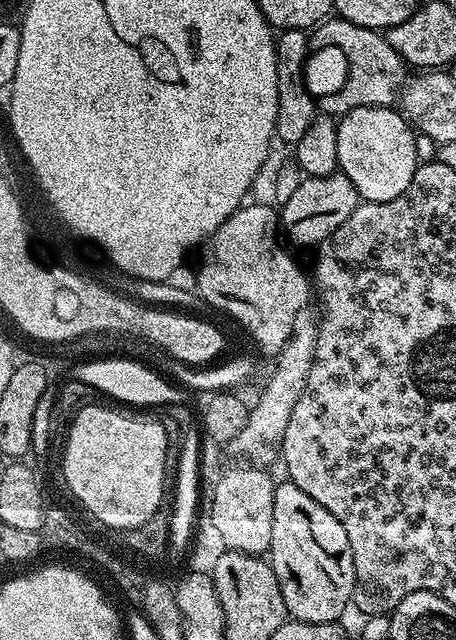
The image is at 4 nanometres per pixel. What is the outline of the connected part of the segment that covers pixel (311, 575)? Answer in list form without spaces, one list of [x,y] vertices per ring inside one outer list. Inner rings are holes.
[[[282,482],[275,485],[273,538],[270,563],[282,590],[282,602],[293,620],[311,624],[335,624],[352,604],[356,589],[354,558],[342,522],[318,506],[306,490],[297,484]]]

